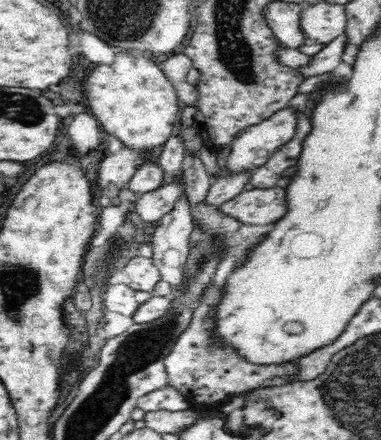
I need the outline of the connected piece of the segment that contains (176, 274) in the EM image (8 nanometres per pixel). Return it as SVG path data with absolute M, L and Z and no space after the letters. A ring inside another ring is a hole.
M186 193L177 199L174 209L160 221L148 238L153 247L152 260L162 279L175 286L182 286L182 263L189 255L189 235L194 222L192 206Z

